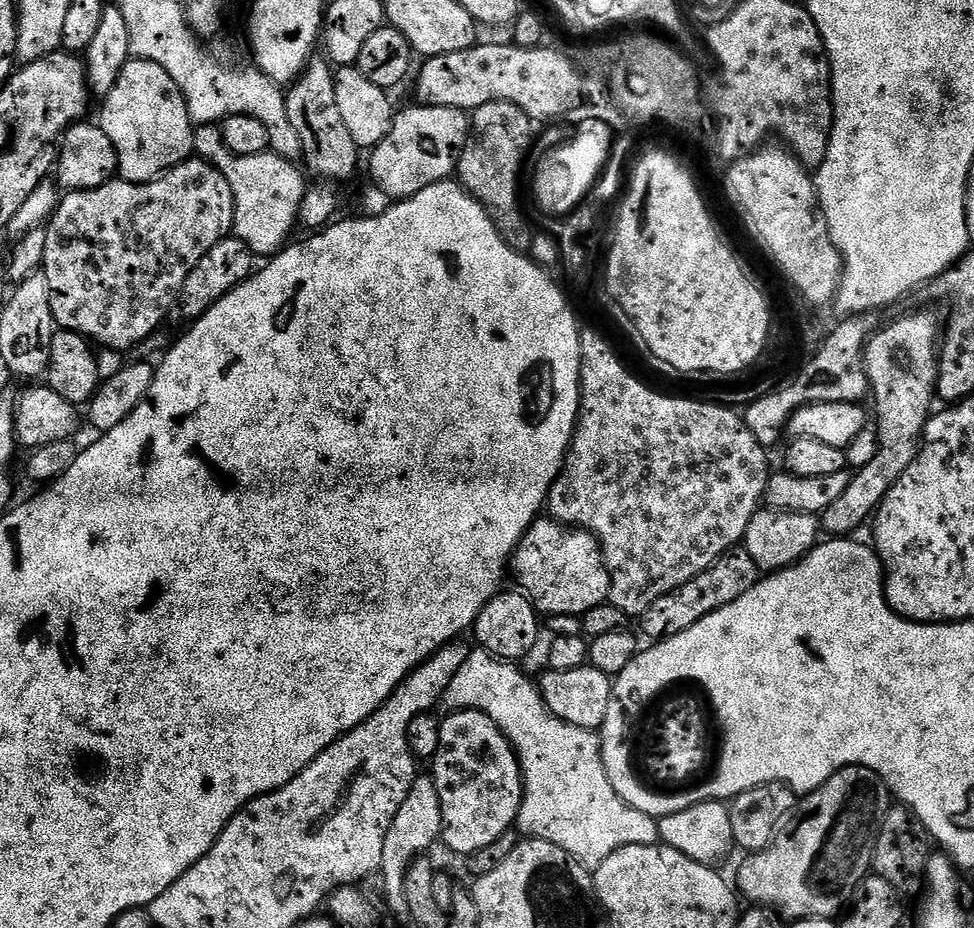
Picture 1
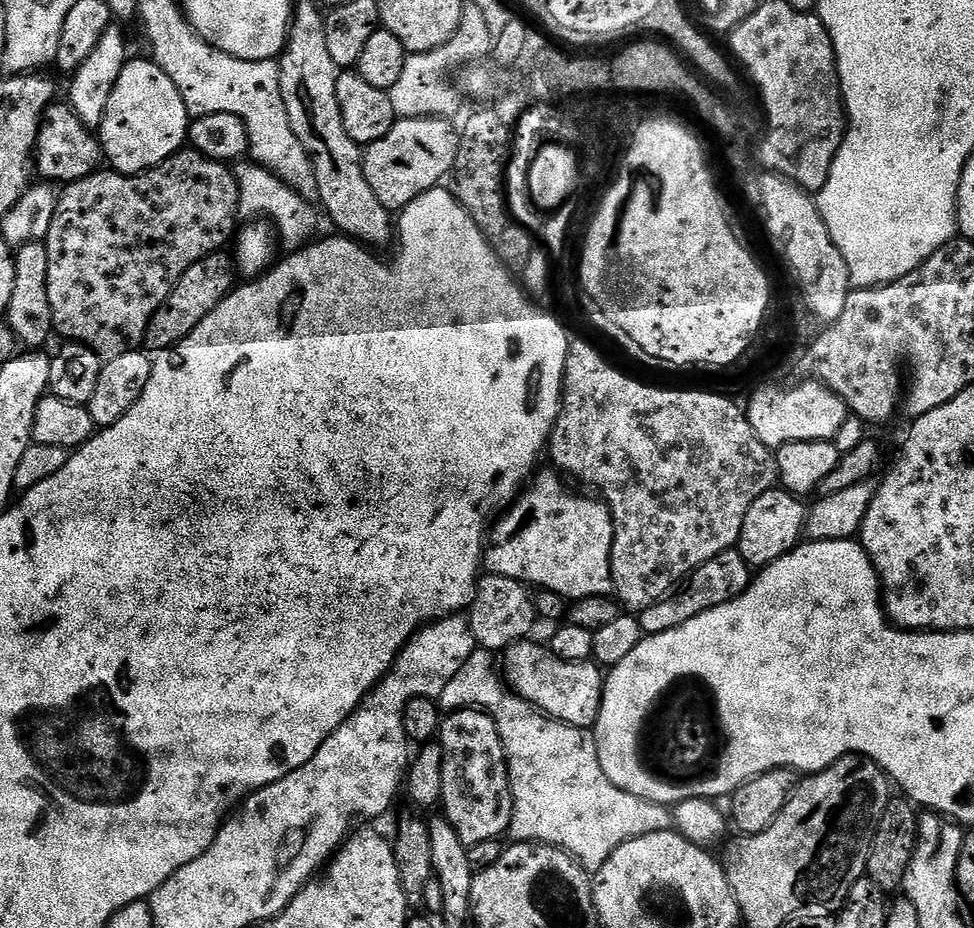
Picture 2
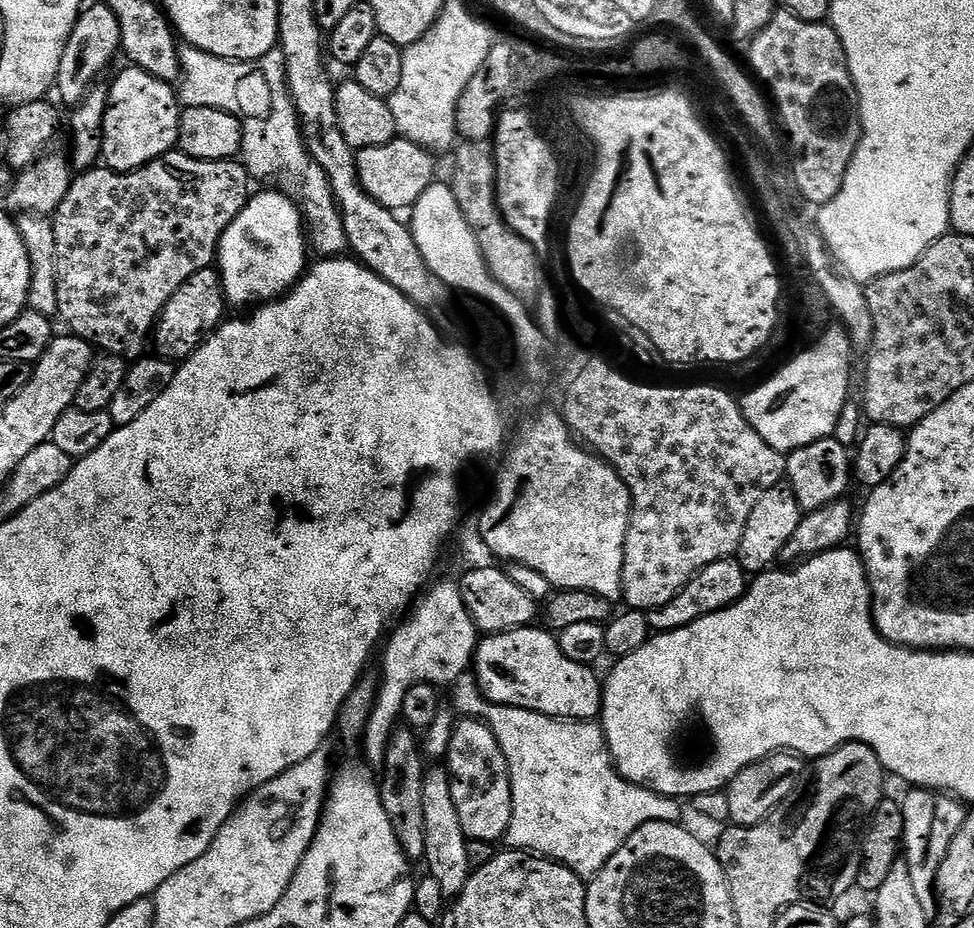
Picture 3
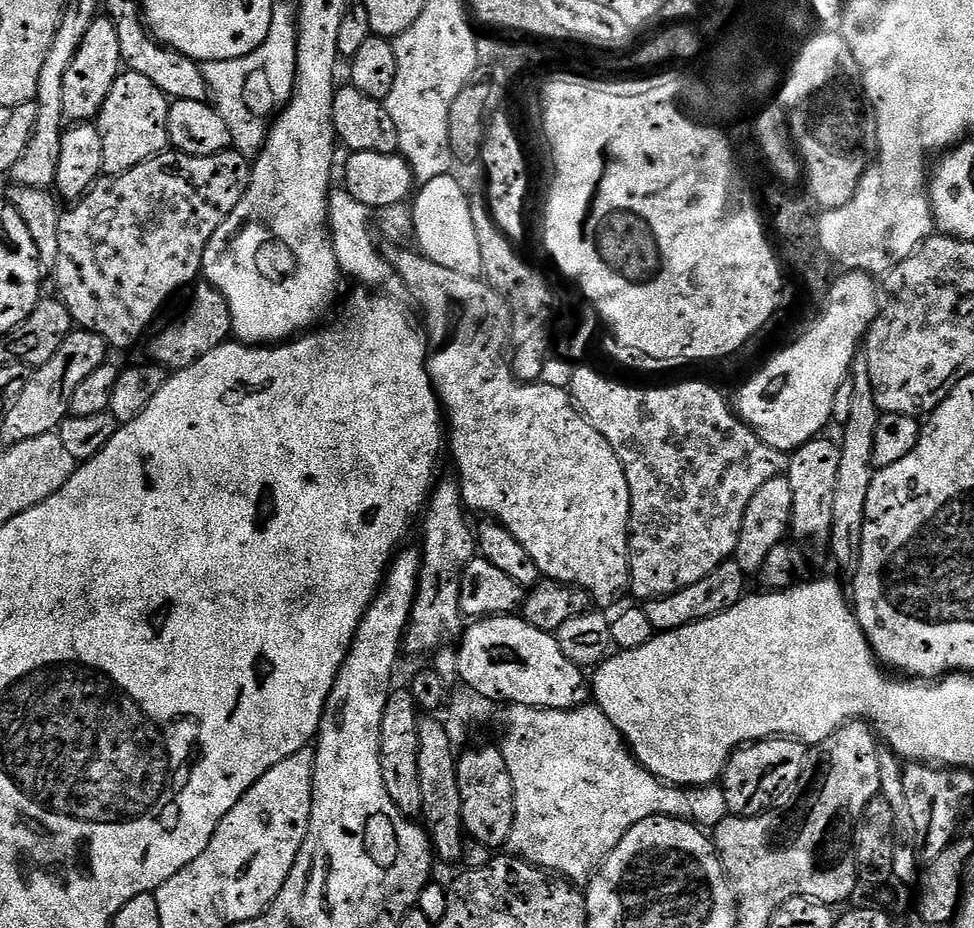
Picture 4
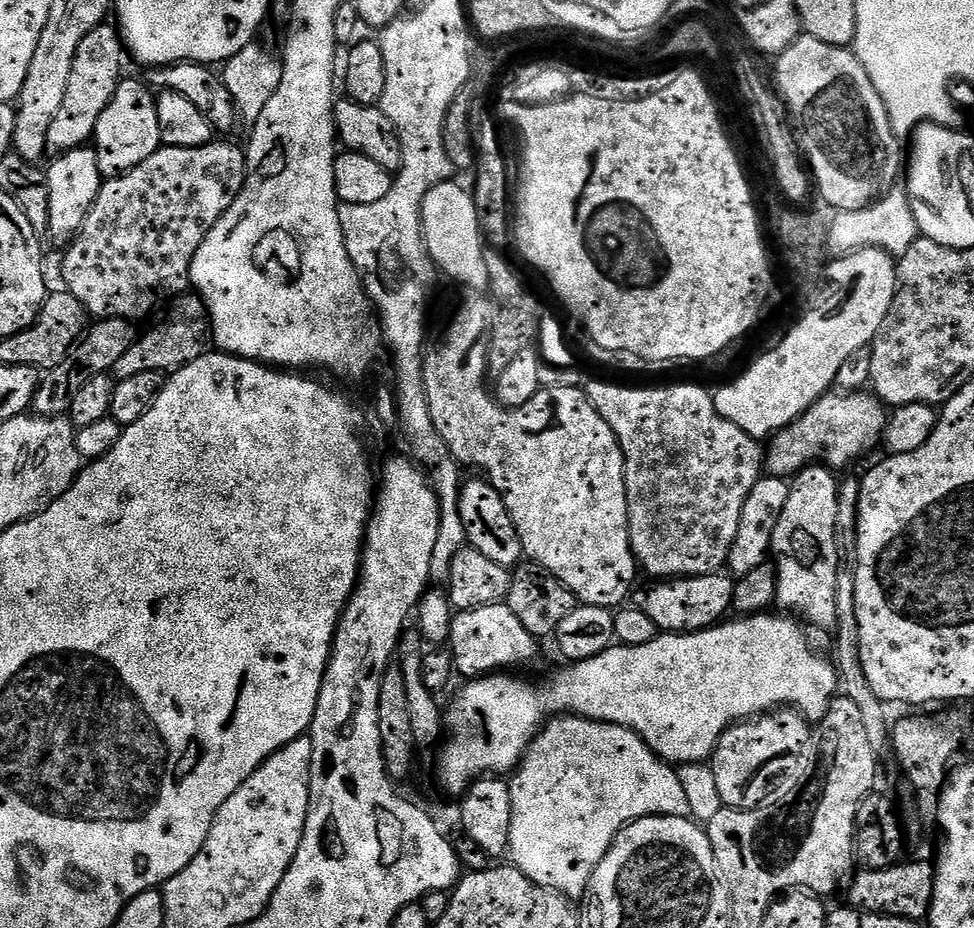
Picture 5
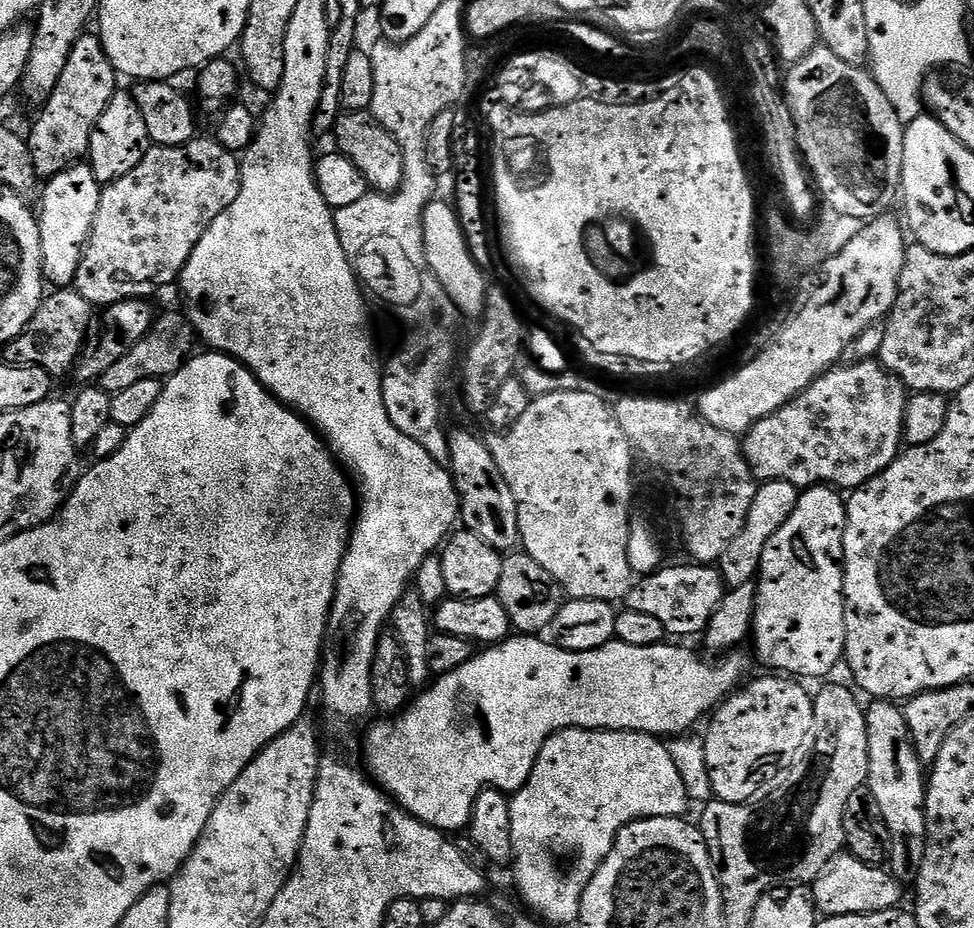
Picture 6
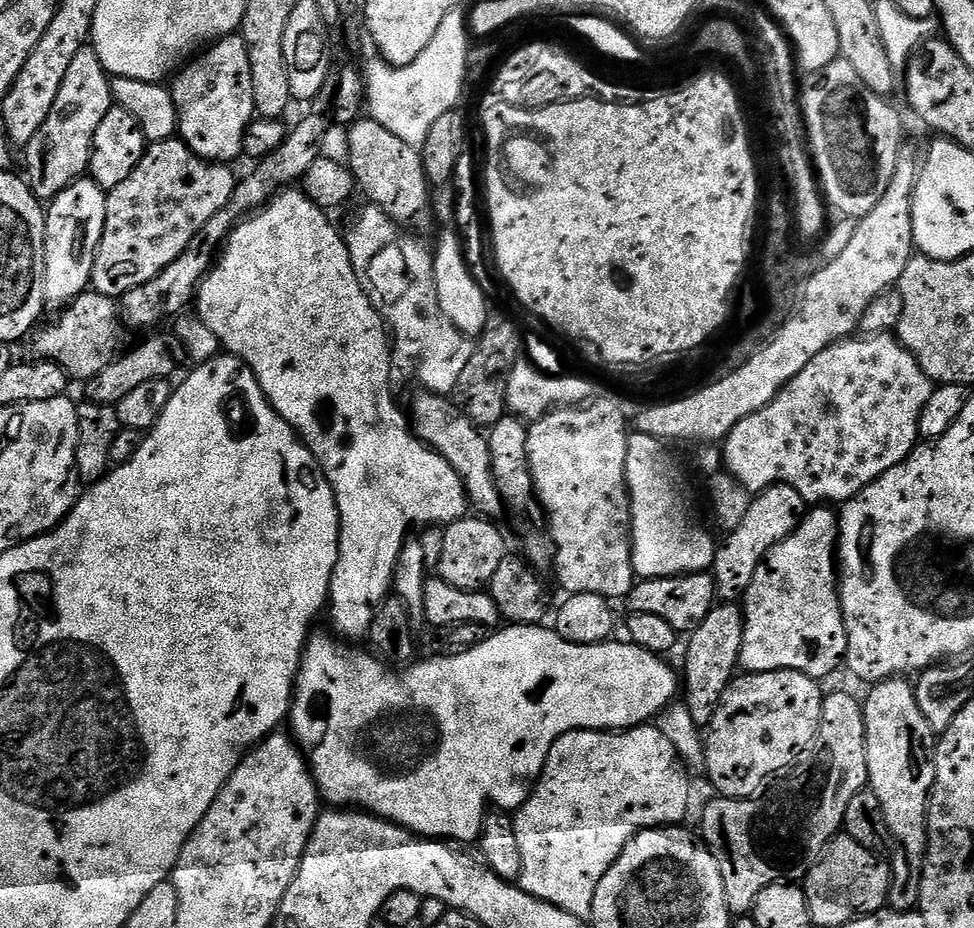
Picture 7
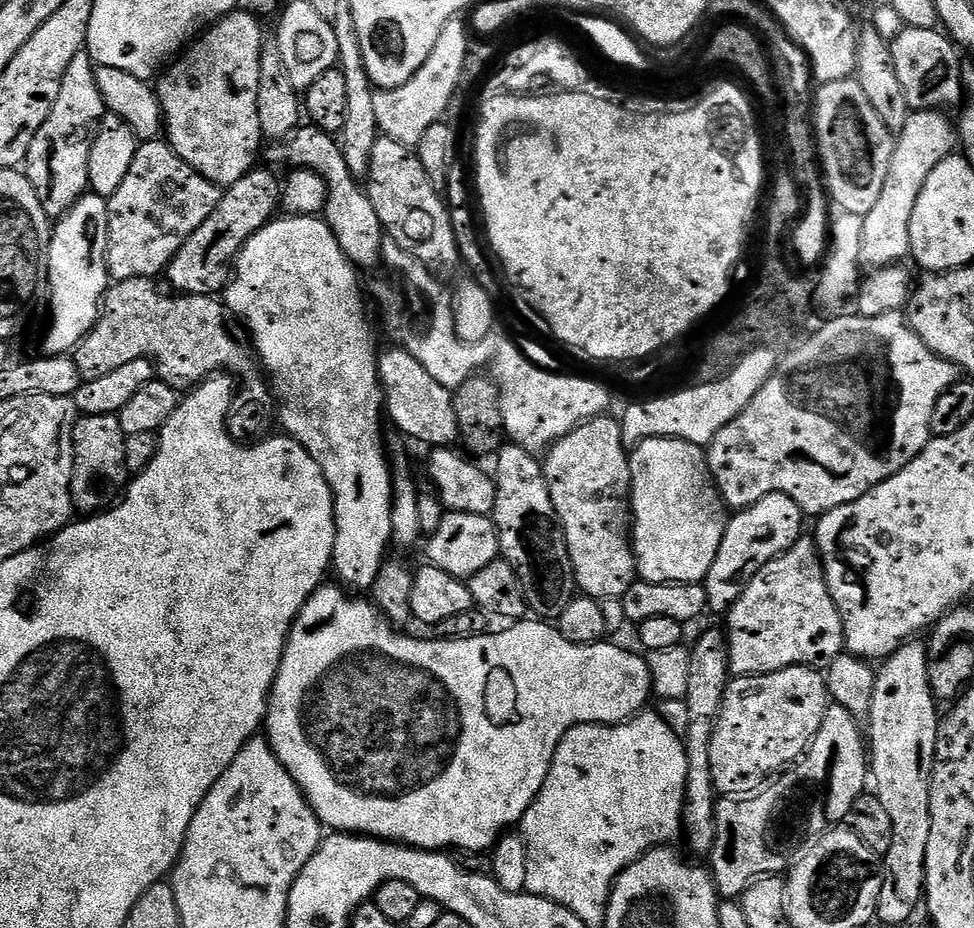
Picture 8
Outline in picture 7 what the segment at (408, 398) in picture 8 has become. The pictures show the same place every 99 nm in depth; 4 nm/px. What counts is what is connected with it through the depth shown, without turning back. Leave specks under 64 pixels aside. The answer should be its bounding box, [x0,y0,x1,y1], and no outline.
[410,391,506,518]

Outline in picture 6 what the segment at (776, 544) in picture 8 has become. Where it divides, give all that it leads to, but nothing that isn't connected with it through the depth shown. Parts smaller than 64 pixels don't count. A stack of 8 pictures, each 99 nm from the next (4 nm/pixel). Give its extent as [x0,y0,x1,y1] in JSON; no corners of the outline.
[718,480,800,588]

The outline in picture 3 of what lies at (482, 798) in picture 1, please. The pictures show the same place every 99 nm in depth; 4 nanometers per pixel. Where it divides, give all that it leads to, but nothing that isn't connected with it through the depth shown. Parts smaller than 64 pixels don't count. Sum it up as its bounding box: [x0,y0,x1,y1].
[446,718,512,844]

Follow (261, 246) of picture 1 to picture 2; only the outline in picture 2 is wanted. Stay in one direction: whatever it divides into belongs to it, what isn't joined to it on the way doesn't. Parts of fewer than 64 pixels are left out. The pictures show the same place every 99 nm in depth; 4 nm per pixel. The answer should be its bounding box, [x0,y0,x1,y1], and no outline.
[234,162,321,254]

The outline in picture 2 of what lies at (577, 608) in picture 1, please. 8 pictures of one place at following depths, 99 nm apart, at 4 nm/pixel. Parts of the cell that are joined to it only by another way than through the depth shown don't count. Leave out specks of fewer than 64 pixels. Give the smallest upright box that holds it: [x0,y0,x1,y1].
[487,471,616,602]

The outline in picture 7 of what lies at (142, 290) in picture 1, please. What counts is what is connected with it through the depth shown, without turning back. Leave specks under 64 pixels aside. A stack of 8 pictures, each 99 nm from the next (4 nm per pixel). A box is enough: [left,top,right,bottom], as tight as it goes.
[91,138,238,298]

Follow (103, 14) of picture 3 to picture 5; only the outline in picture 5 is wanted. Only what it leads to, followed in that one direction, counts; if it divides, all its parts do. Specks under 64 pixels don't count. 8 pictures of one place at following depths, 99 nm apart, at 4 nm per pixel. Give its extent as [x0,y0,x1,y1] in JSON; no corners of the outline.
[48,22,126,154]

